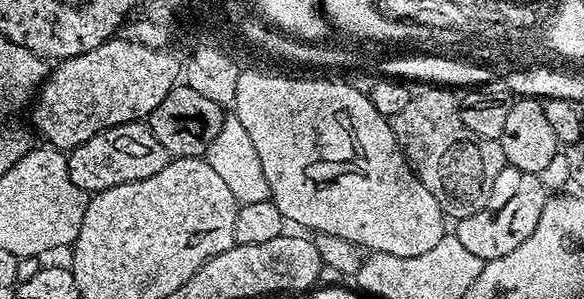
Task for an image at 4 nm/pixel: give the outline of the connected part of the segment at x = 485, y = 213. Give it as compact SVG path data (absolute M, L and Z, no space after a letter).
M507 166L499 178L495 178L495 186L491 186L487 206L483 206L479 214L456 221L455 235L463 246L467 246L467 250L471 250L471 254L475 254L475 258L483 262L503 258L503 254L511 254L511 250L516 250L522 242L531 238L531 234L535 234L535 226L539 226L539 214L543 214L546 199L547 191L538 173Z

